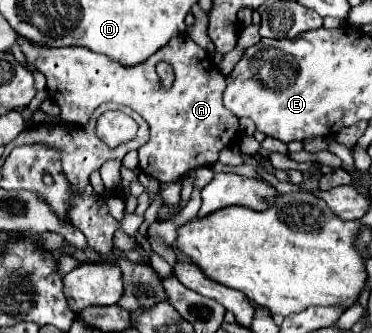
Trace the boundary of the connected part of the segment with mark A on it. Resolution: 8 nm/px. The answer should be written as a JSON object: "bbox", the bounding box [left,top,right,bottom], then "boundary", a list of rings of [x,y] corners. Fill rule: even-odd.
{"bbox":[18,34,240,182],"boundary":[[[186,34],[174,36],[164,48],[144,64],[122,68],[118,62],[88,48],[40,48],[18,38],[26,60],[48,80],[46,92],[60,108],[60,120],[86,124],[88,116],[102,102],[116,102],[138,112],[150,126],[150,140],[138,148],[140,170],[160,182],[176,182],[200,166],[214,166],[222,148],[238,140],[240,118],[222,104],[226,78],[218,68],[204,68],[208,54]],[[40,58],[40,64],[36,60]],[[168,62],[174,68],[172,88],[164,88],[156,74],[156,64]]]}

